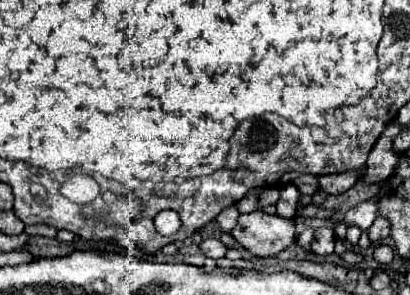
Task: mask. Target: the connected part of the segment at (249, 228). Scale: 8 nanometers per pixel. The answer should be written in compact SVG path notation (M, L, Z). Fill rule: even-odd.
M262 208L250 214L240 214L236 228L230 230L234 240L250 254L264 258L276 256L296 240L294 220L270 216Z

